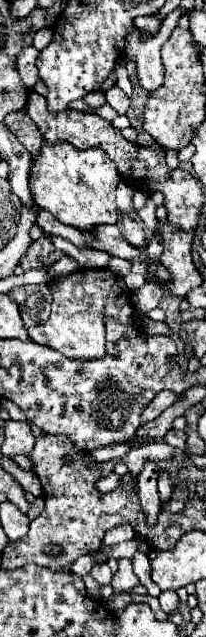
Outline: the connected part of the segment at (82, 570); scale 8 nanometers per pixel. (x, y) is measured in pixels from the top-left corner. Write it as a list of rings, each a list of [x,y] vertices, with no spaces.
[[[96,552],[96,554],[86,554],[86,556],[80,556],[76,562],[74,562],[74,574],[78,576],[86,576],[90,572],[90,566],[96,564],[96,562],[106,562],[106,554],[104,552]]]

